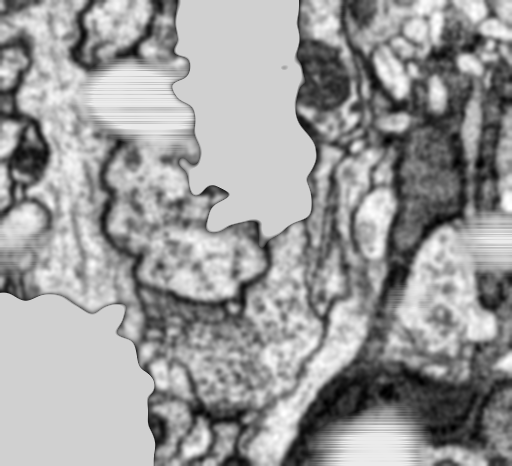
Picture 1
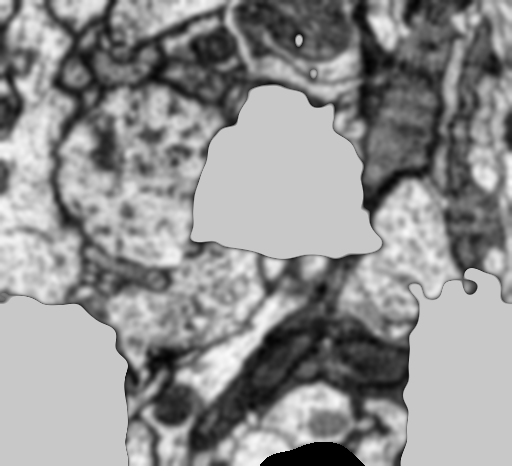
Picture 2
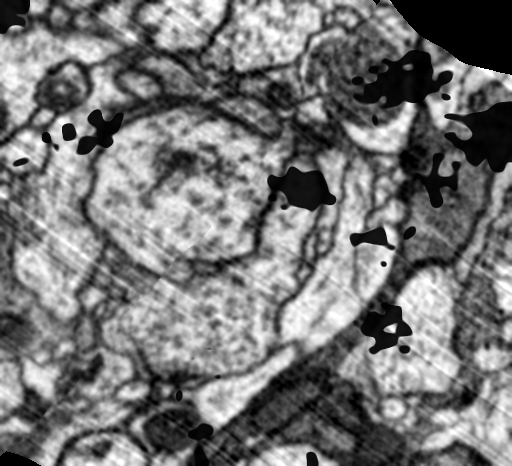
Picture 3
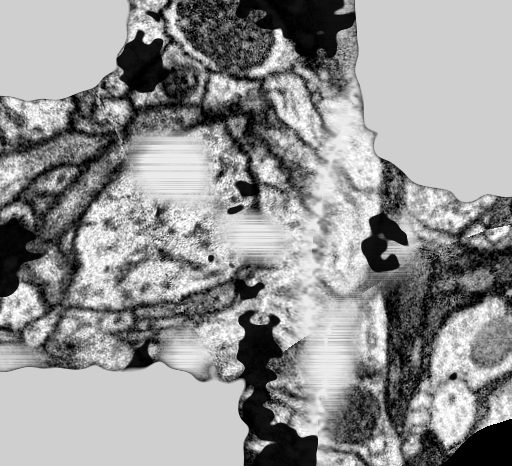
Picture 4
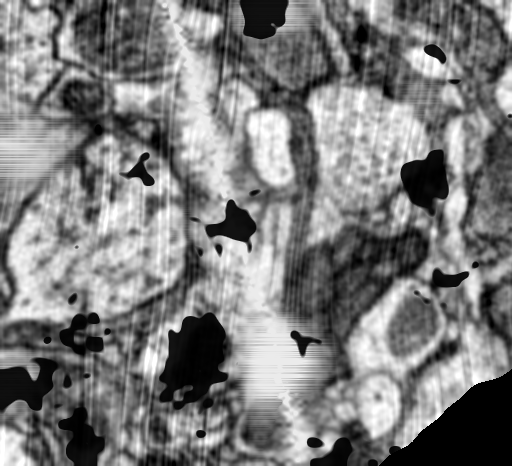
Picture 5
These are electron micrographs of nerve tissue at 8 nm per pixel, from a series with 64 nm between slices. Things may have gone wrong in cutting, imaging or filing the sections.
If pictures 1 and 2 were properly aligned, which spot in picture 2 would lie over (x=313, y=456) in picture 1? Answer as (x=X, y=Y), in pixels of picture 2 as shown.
(x=250, y=399)

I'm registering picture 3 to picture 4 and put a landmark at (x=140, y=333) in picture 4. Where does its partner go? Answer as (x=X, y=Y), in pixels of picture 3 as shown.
(x=89, y=268)

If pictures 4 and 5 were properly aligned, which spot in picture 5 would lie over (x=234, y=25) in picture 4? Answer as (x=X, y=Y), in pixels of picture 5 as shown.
(x=136, y=35)

